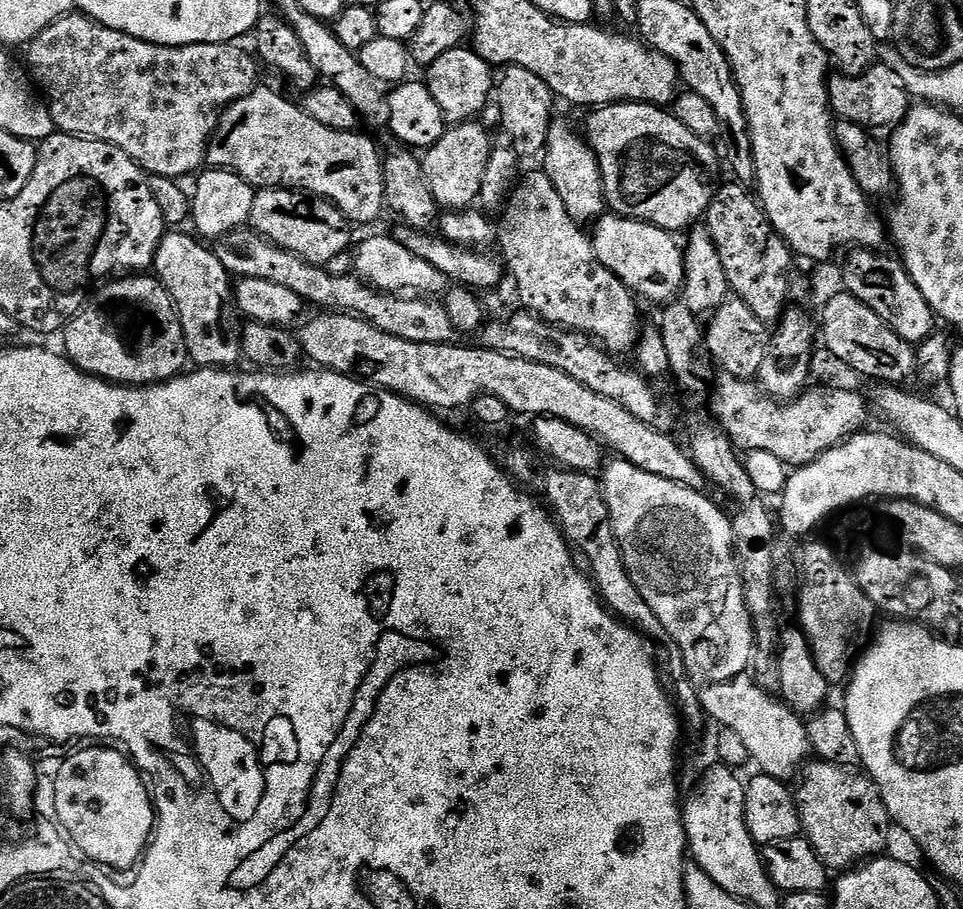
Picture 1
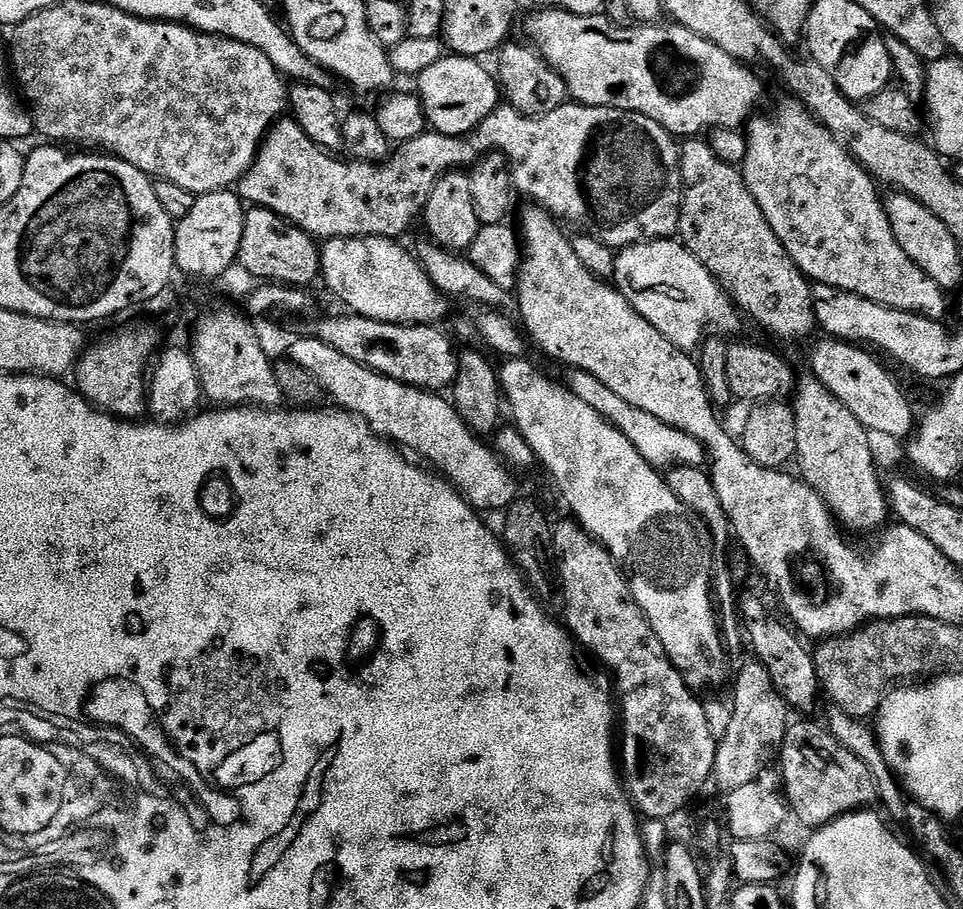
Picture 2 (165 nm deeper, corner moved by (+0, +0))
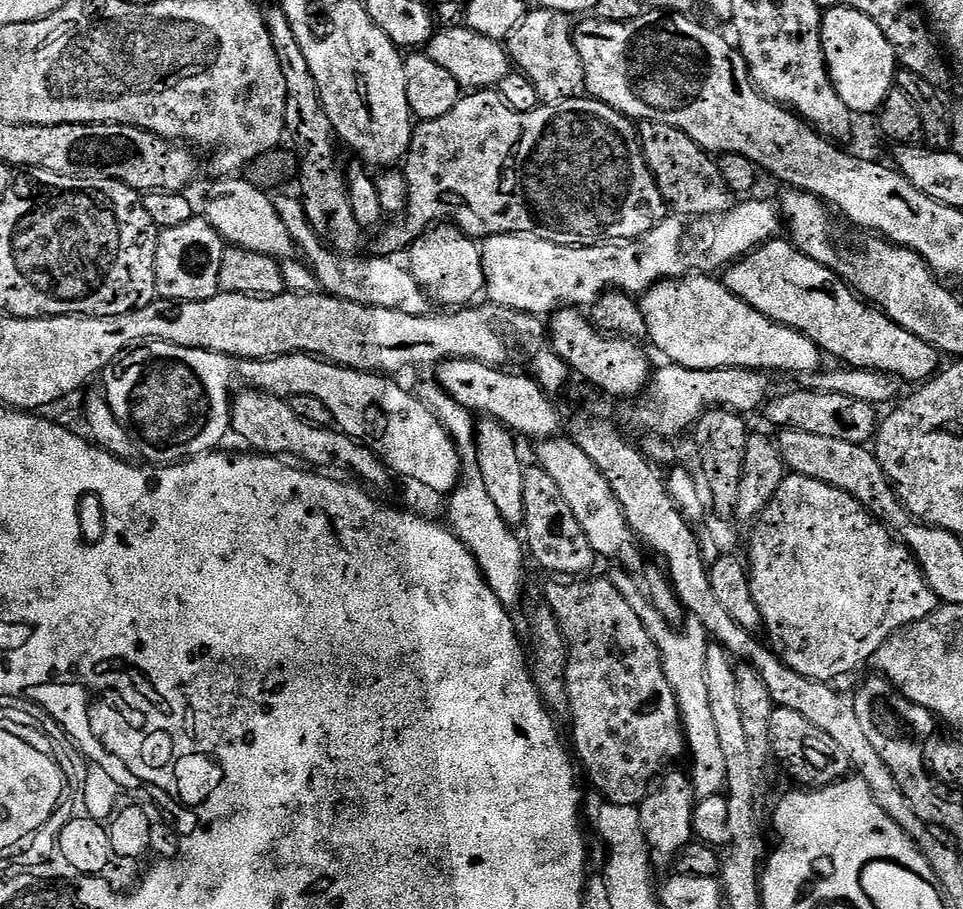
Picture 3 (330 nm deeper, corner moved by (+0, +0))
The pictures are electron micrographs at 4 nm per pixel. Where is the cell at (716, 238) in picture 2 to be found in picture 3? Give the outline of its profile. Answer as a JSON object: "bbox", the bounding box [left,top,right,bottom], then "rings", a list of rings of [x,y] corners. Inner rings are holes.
{"bbox":[638,120,734,218],"rings":[[[653,120],[641,123],[638,131],[648,169],[656,179],[664,203],[675,215],[689,218],[715,217],[733,207],[734,196],[722,178],[719,163],[713,153],[698,146],[690,134]]]}

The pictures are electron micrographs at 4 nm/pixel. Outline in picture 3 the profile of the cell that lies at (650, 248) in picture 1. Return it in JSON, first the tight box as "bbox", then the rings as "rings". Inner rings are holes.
{"bbox":[639,274,822,374],"rings":[[[693,274],[678,280],[662,280],[643,293],[639,306],[646,318],[647,339],[652,340],[653,346],[665,356],[665,361],[679,364],[682,368],[707,372],[715,368],[754,368],[769,374],[821,371],[822,353],[810,337],[784,324],[774,323],[766,318],[766,314],[758,314],[758,310],[742,302],[742,298],[735,296],[725,284],[711,275]]]}

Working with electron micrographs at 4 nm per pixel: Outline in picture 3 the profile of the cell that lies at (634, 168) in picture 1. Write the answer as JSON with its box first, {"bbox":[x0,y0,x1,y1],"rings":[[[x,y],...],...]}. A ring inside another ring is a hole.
{"bbox":[379,90,670,258],"rings":[[[476,90],[461,95],[450,114],[415,125],[406,157],[408,211],[404,224],[385,227],[379,233],[379,255],[392,258],[395,252],[403,253],[433,222],[447,221],[473,238],[529,232],[555,244],[579,248],[639,240],[669,215],[670,209],[648,169],[637,125],[621,112],[591,98],[519,112],[498,93]]]}

